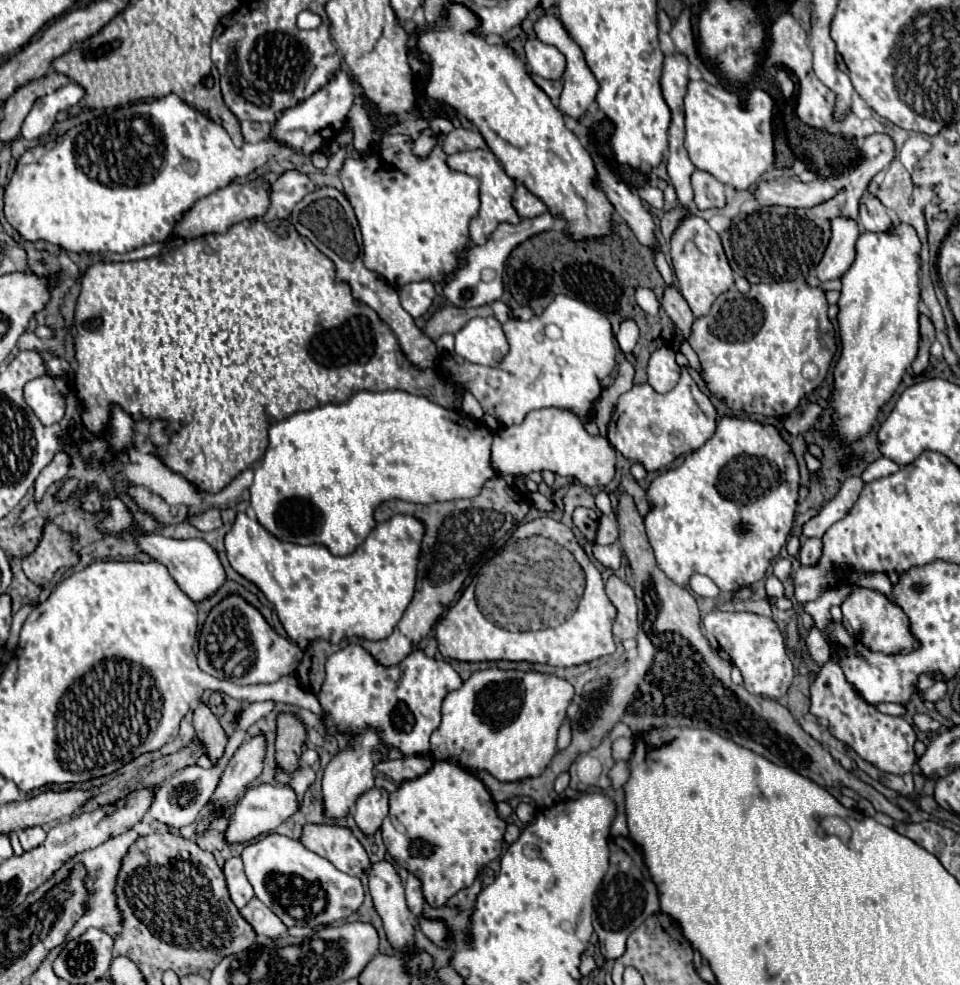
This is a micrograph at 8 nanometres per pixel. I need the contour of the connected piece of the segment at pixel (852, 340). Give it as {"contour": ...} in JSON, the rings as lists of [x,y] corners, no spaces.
{"contour":[[[896,224],[886,232],[864,232],[856,242],[856,260],[842,276],[842,290],[838,300],[838,324],[842,336],[842,354],[834,368],[834,396],[836,426],[846,442],[870,432],[878,410],[888,402],[898,388],[904,372],[918,354],[918,302],[920,302],[920,240],[910,224]]]}

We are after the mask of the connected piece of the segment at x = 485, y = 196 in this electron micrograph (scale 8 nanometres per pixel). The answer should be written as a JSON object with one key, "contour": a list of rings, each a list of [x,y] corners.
{"contour":[[[476,148],[476,150],[458,152],[458,154],[448,156],[446,164],[456,172],[464,172],[464,174],[474,176],[474,178],[480,180],[480,212],[470,222],[470,240],[474,240],[474,244],[484,242],[484,238],[488,238],[488,234],[492,234],[492,230],[496,230],[496,226],[502,224],[502,222],[508,222],[508,224],[520,222],[516,210],[512,208],[514,180],[506,176],[502,164],[496,160],[496,156],[490,150]]]}

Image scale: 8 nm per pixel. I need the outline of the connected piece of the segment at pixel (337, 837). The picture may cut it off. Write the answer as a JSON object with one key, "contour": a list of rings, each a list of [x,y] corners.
{"contour":[[[306,826],[302,842],[308,850],[330,860],[338,870],[360,876],[368,866],[368,854],[362,844],[342,826]]]}

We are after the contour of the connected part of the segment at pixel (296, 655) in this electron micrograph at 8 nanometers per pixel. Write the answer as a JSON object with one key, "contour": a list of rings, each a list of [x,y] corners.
{"contour":[[[230,596],[212,608],[198,642],[200,670],[218,680],[228,680],[238,686],[272,684],[296,670],[302,660],[302,650],[290,640],[278,636],[262,618],[262,614],[238,596]]]}

